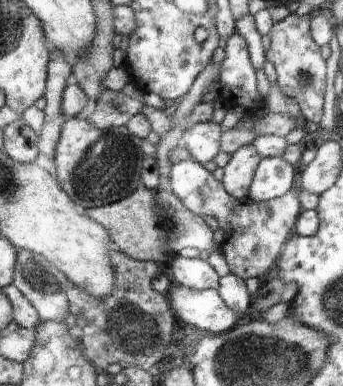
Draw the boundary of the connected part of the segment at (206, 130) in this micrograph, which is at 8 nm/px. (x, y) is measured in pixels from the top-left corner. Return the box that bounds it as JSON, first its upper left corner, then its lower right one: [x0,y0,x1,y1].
[184,121,222,164]

